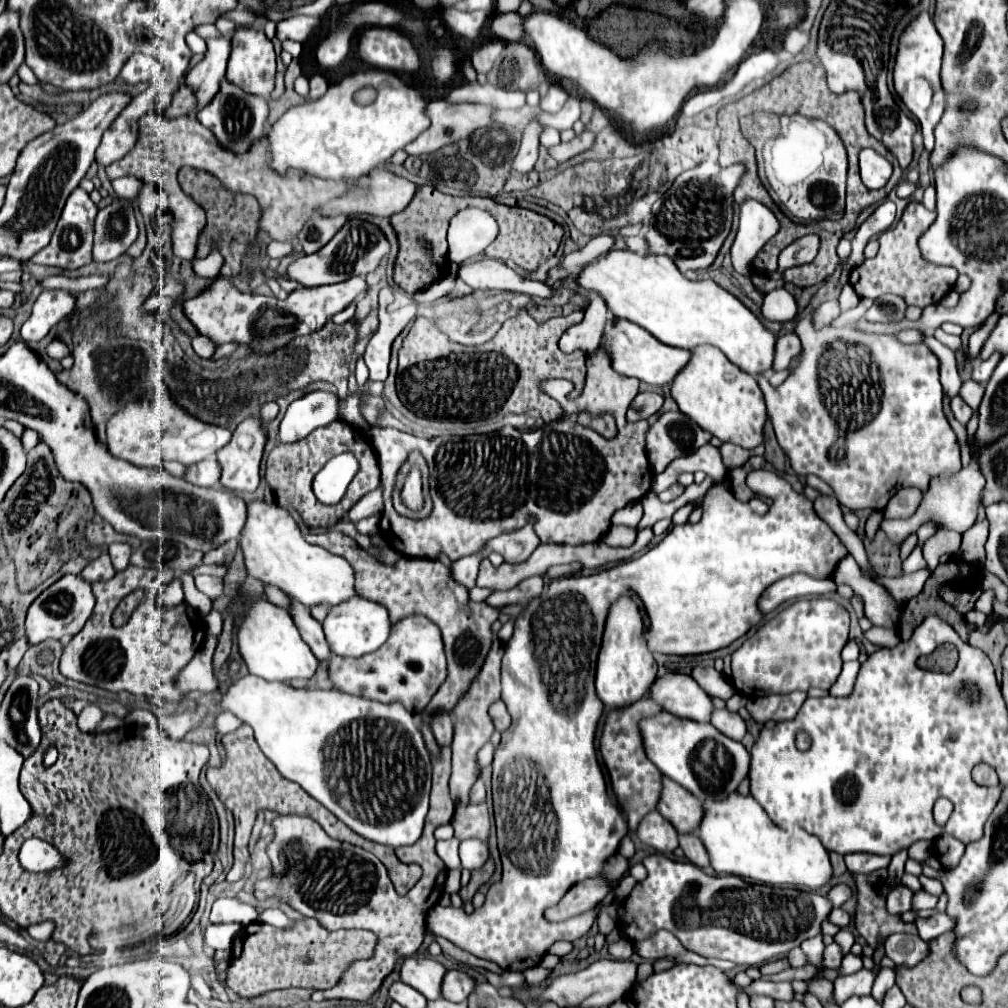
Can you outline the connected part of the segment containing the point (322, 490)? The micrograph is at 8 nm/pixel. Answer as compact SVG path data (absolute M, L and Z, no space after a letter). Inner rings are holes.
M353 453L332 457L313 480L312 488L317 499L325 505L335 505L357 475L357 469L359 461Z

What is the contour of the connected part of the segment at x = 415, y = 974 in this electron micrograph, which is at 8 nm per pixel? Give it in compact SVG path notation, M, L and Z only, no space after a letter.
M399 957L401 981L419 989L427 999L441 997L441 981L445 975L445 967L435 959L421 959L421 957Z

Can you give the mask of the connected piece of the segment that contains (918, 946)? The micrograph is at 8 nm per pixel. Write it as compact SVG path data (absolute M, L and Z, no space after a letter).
M893 933L885 941L885 955L899 967L899 965L917 965L917 961L925 959L925 953L929 953L929 945L909 933Z

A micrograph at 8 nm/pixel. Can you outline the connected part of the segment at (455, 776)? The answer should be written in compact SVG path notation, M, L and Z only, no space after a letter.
M495 639L491 649L489 649L489 657L485 659L485 665L481 665L481 673L477 673L477 677L473 679L473 685L469 685L469 689L465 691L465 699L457 701L457 705L453 707L453 713L451 713L455 731L453 731L453 743L451 743L451 747L453 747L453 773L451 773L449 787L451 787L451 797L457 805L469 803L469 789L477 781L475 755L491 739L491 735L495 731L487 709L493 701L497 701L501 697L501 659L503 659L503 653L505 653L505 643Z

